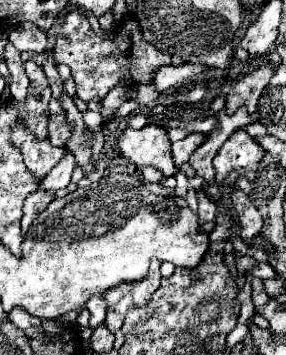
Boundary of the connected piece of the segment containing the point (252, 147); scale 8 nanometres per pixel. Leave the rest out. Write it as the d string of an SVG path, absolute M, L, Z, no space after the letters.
M239 129L223 143L217 157L213 159L217 171L217 183L221 185L231 171L237 171L239 175L253 181L257 165L263 159L263 155L265 151L257 143L253 143L253 139L243 129Z

